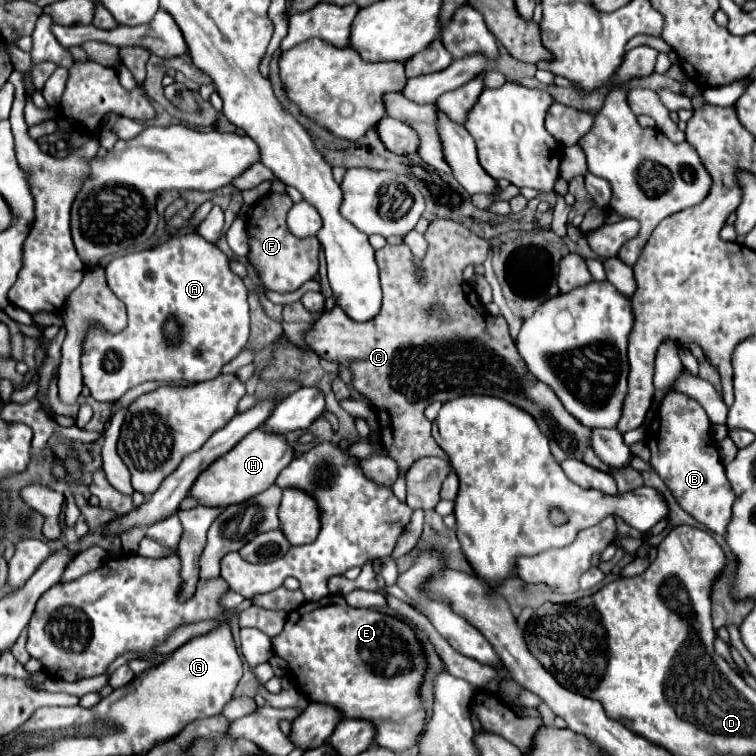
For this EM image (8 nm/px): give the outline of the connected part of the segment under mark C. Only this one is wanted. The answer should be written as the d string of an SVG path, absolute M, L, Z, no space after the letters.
M443 218L431 220L423 236L429 248L421 260L421 278L415 274L413 254L409 250L385 246L375 252L383 306L373 320L355 322L335 304L333 310L323 312L307 334L307 344L321 358L351 368L351 384L371 400L379 418L381 444L389 456L397 460L399 470L409 470L413 462L425 456L447 460L431 436L431 422L423 416L423 410L431 402L447 402L465 394L487 394L529 412L549 438L549 448L557 462L573 456L593 468L609 472L609 466L591 450L589 428L575 420L575 416L569 416L569 412L561 408L561 400L557 400L555 392L529 372L509 336L505 318L487 314L475 290L463 280L465 266L481 262L481 256L487 256L491 244L463 224Z

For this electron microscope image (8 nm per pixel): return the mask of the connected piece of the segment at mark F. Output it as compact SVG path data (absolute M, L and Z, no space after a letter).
M269 192L251 206L251 216L245 220L249 254L247 260L255 268L259 282L273 292L293 292L307 280L313 280L319 272L319 240L317 238L295 238L285 228L285 216L293 206L291 198L283 194Z

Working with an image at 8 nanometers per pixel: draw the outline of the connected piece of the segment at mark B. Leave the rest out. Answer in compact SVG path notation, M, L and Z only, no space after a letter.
M668 393L659 406L659 420L655 420L647 434L647 444L653 446L651 466L673 492L679 506L711 532L725 534L733 518L735 492L725 476L717 446L711 438L711 422L701 414L697 400L685 400Z

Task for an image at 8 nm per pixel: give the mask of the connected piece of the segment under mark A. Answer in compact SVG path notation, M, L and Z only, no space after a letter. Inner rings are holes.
M183 234L183 236L171 236L167 242L151 248L151 250L143 250L143 252L133 252L133 254L127 254L127 256L121 256L121 258L115 258L113 262L109 262L105 266L105 272L107 272L107 282L109 282L109 288L115 292L115 296L127 306L127 318L129 318L129 326L119 332L119 334L107 334L103 330L91 330L87 334L87 340L85 340L85 346L83 346L83 356L81 356L81 370L83 370L83 382L87 384L87 388L91 390L91 396L95 400L101 400L101 402L113 402L113 400L119 400L129 388L133 386L139 386L143 382L149 382L149 380L155 380L155 382L179 382L179 380L185 380L185 382L203 382L203 380L213 380L221 374L221 368L233 360L247 344L249 340L249 304L247 304L247 286L243 284L243 280L231 272L229 268L229 258L211 242L207 242L205 238L201 238L199 234ZM169 316L175 316L179 318L179 322L183 324L183 340L181 344L177 346L165 346L165 338L163 338L163 322L165 318Z

